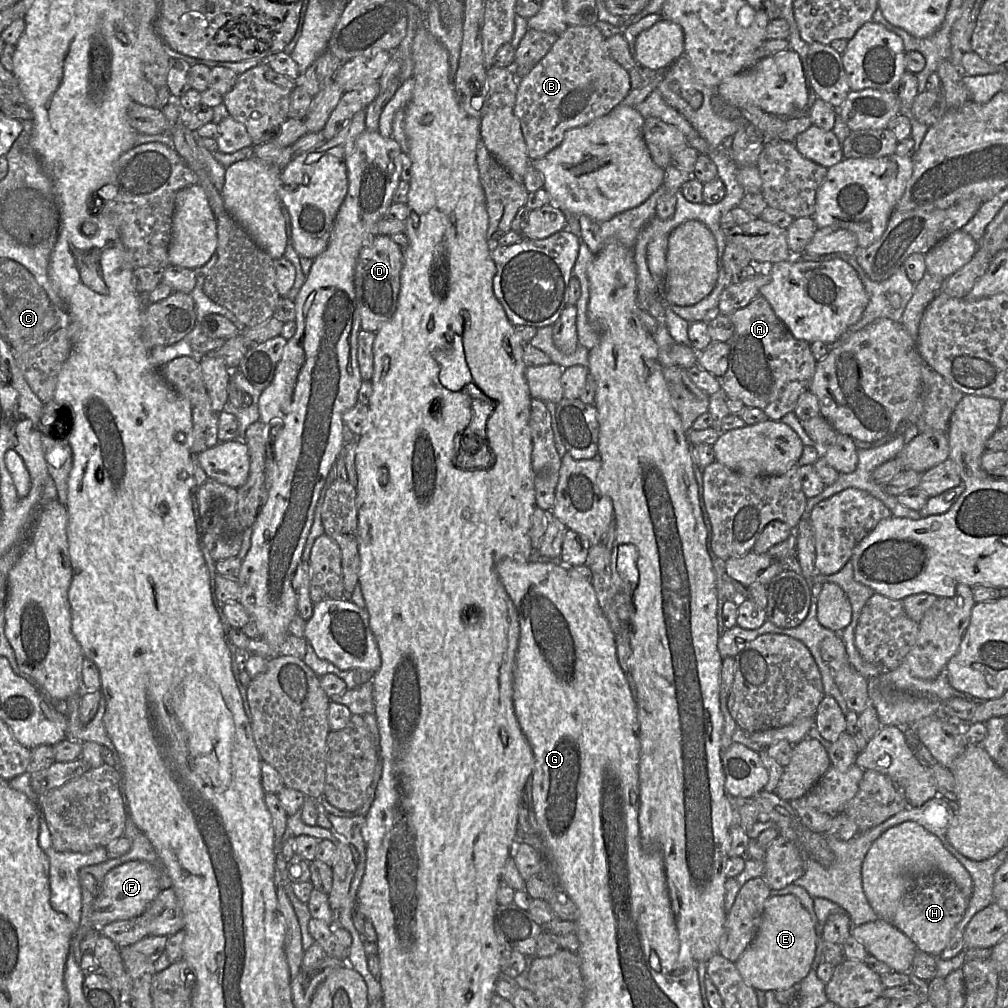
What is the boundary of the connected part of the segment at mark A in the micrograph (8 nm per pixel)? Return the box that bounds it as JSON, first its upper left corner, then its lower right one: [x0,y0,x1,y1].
[719,295,817,421]

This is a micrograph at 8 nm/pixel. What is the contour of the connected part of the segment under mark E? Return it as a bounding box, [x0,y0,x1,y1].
[736,895,816,991]

